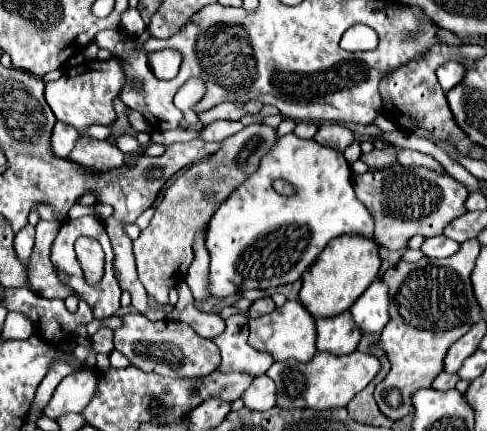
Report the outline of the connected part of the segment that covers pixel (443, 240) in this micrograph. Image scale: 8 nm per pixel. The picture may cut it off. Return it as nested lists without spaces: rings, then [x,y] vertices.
[[[440,235],[440,237],[428,237],[422,245],[422,253],[426,257],[450,257],[454,253],[458,253],[460,249],[460,243]]]

